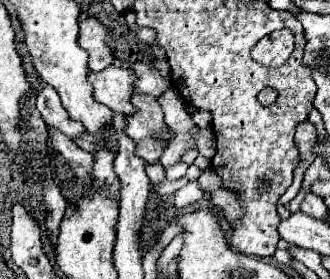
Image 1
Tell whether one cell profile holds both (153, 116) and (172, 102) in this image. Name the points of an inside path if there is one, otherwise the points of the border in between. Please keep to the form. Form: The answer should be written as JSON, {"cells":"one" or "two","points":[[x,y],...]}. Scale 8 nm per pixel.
{"cells":"two","points":[[158,98],[159,103],[161,103],[164,109],[165,123],[170,128]]}

